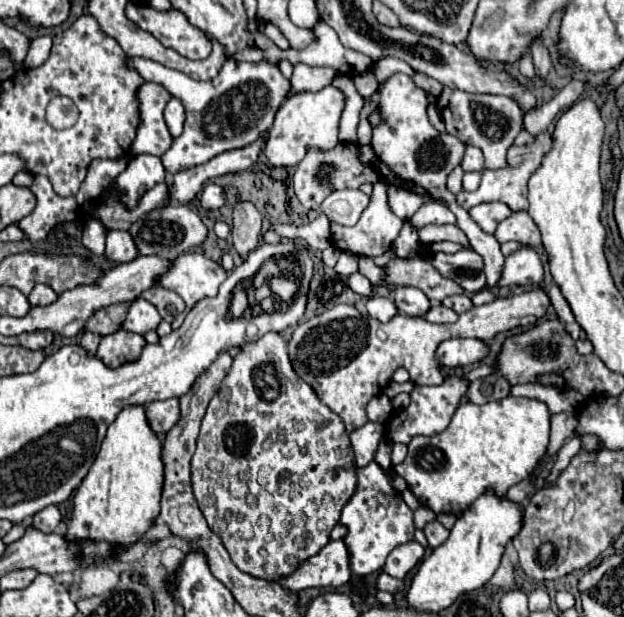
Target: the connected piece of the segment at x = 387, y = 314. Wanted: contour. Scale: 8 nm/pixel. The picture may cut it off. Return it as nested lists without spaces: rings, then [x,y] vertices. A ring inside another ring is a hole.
[[[372,296],[366,302],[366,310],[372,318],[378,318],[380,322],[388,322],[390,318],[394,318],[398,314],[398,310],[390,298],[378,298],[378,296]]]

